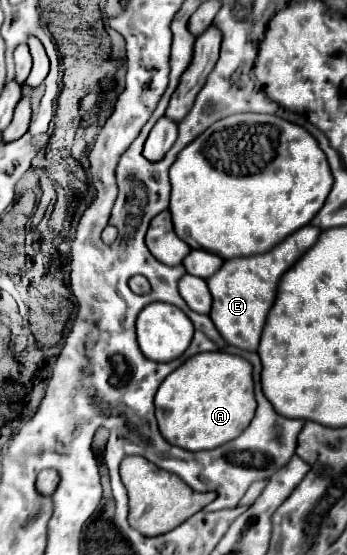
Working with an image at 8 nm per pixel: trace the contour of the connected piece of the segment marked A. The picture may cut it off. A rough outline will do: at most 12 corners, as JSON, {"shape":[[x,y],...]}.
{"shape":[[192,355],[160,383],[160,433],[186,451],[254,417],[252,365]]}

